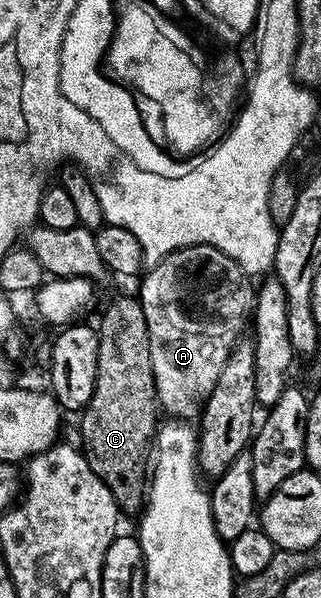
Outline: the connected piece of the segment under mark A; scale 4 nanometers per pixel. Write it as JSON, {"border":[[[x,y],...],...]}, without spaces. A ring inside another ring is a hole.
{"border":[[[198,244],[170,252],[144,275],[138,291],[150,333],[159,407],[180,420],[201,415],[255,303],[251,279],[220,249]]]}

